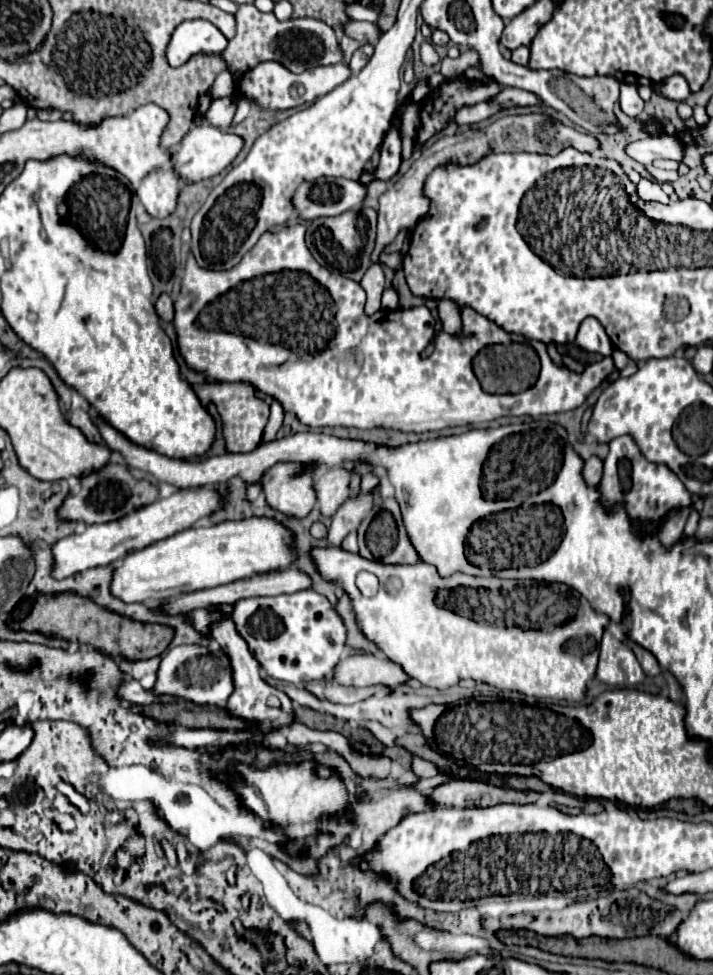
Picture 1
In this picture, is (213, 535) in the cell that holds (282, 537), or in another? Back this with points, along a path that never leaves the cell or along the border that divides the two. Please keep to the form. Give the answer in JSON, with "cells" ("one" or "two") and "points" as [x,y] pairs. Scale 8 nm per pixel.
{"cells":"one","points":[[251,529]]}

